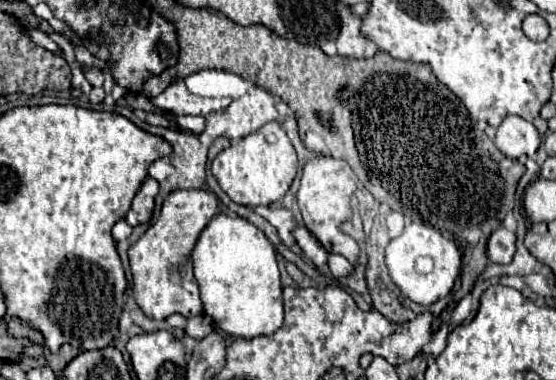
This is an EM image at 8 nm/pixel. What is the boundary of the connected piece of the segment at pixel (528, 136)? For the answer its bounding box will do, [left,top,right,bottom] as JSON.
[494,115,540,159]

